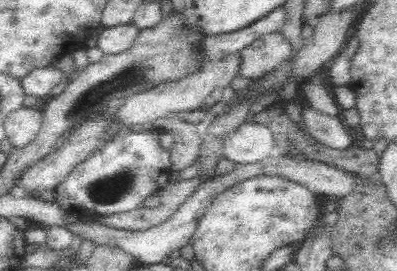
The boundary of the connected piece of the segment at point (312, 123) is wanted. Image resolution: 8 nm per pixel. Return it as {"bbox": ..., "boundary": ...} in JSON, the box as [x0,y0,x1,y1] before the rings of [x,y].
{"bbox":[304,110,356,150],"boundary":[[[316,110],[304,112],[307,130],[320,143],[338,150],[350,148],[356,142],[356,134],[338,117],[330,117]]]}

